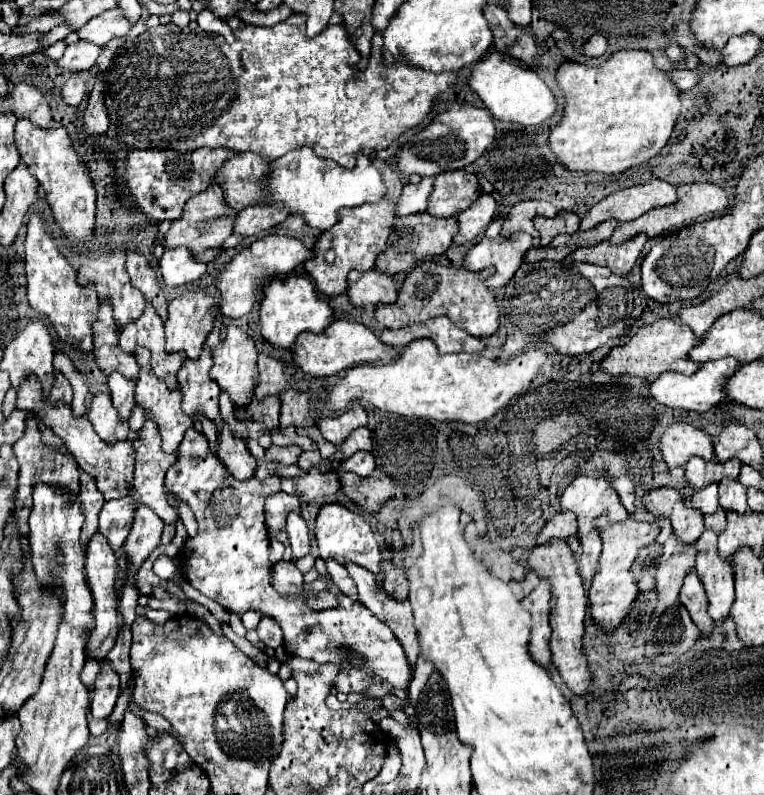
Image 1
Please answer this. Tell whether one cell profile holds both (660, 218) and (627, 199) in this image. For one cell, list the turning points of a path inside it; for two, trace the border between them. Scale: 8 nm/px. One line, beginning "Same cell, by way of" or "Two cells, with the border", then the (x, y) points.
Two cells, with the border (620, 223), (634, 221), (649, 211), (676, 203), (678, 199), (678, 186)

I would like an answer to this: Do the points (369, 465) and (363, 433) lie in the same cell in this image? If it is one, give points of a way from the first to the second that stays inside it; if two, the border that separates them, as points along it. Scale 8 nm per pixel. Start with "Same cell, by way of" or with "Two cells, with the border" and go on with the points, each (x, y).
Two cells, with the border (337, 463), (343, 462), (345, 459), (351, 457), (351, 455), (354, 455), (357, 451), (363, 450), (371, 452)

